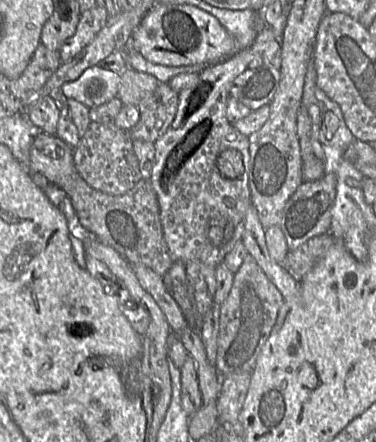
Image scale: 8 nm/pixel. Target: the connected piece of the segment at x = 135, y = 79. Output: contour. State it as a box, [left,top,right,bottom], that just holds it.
[117,67,159,106]

